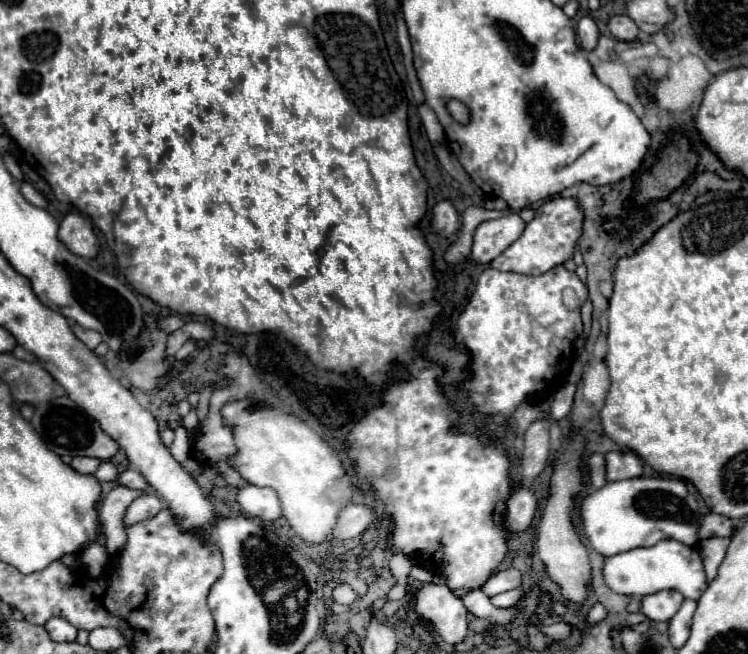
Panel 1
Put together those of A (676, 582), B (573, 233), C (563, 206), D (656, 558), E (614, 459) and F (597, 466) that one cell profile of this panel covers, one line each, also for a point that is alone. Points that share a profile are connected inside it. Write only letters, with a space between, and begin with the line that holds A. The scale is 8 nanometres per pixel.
A D
B C
E
F

